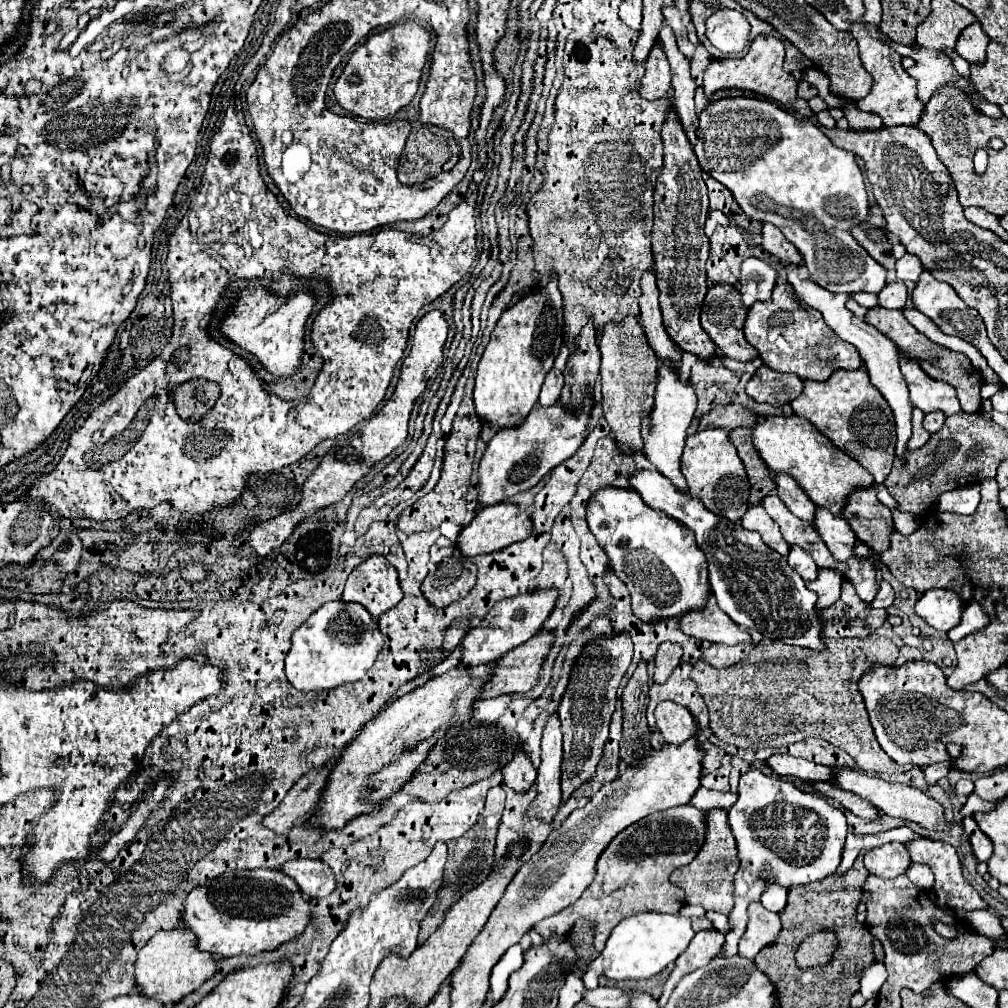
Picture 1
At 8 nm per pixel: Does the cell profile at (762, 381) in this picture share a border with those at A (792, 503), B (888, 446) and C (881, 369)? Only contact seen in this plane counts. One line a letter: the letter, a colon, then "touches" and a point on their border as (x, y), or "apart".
A: apart
B: touches (799, 394)
C: apart

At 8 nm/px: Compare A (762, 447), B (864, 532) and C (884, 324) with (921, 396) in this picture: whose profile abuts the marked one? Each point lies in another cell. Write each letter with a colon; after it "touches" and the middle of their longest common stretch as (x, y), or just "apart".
A: apart
B: apart
C: touches (932, 376)

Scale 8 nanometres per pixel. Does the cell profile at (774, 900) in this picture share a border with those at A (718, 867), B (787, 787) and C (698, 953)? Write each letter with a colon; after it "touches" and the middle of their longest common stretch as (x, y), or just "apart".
A: apart
B: touches (773, 881)
C: apart

